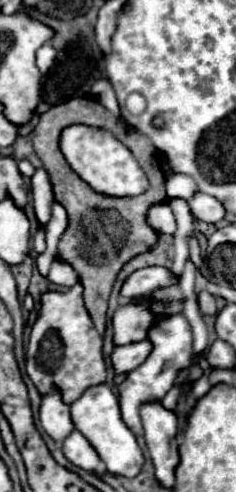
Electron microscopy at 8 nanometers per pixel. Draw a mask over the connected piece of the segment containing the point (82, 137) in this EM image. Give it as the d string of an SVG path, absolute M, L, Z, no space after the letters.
M69 125L61 131L59 147L69 167L97 193L109 197L135 197L147 191L149 181L133 153L111 131L89 125Z

